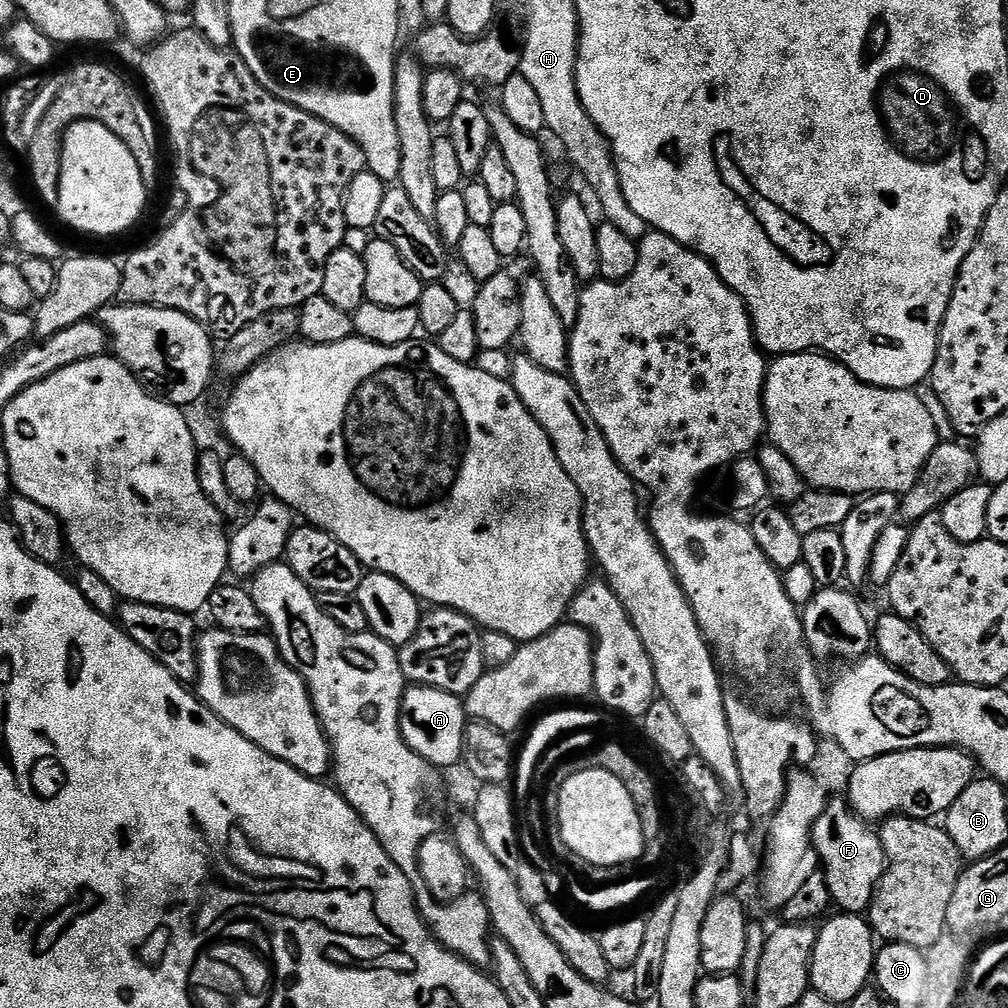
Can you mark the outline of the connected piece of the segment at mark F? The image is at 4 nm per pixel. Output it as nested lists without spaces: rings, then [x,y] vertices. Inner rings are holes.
[[[843,799],[825,803],[821,813],[812,824],[812,848],[814,856],[820,859],[824,867],[822,879],[824,887],[828,889],[828,895],[833,905],[837,904],[839,911],[844,914],[860,914],[867,909],[872,902],[872,896],[876,893],[876,883],[880,881],[880,875],[885,870],[884,843],[875,831],[871,832],[869,825],[861,820],[851,807]]]

